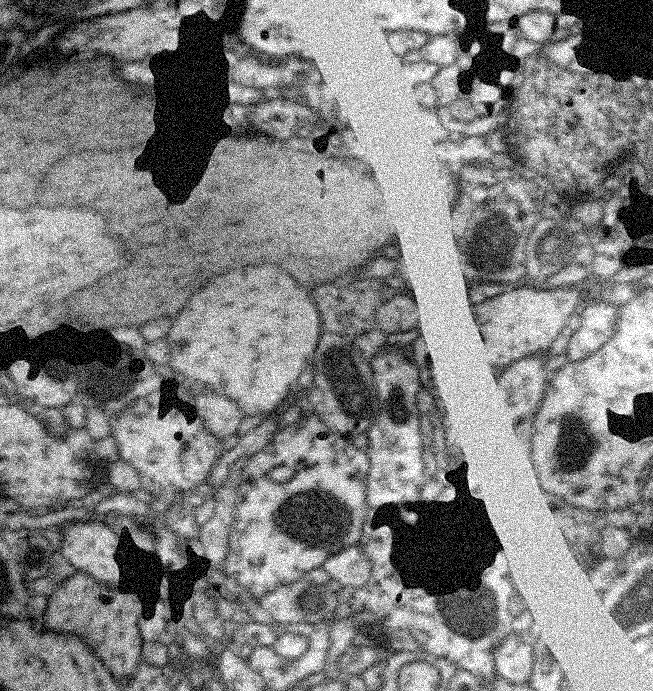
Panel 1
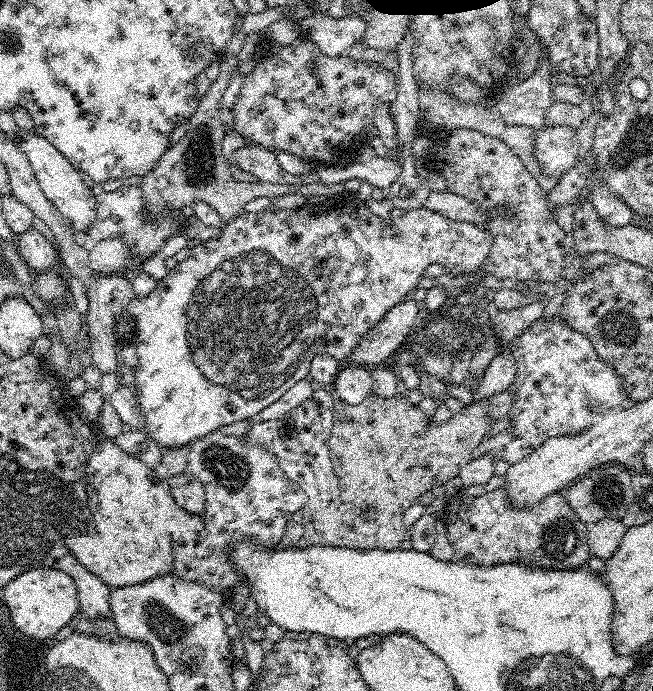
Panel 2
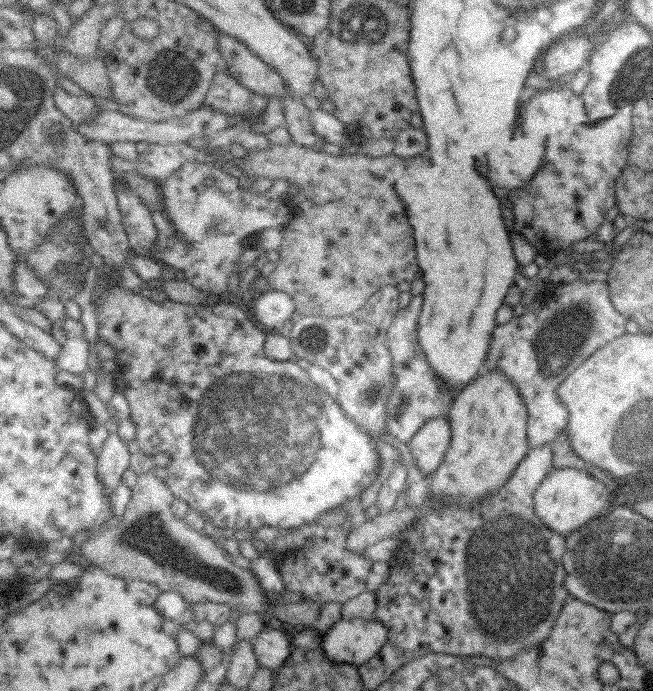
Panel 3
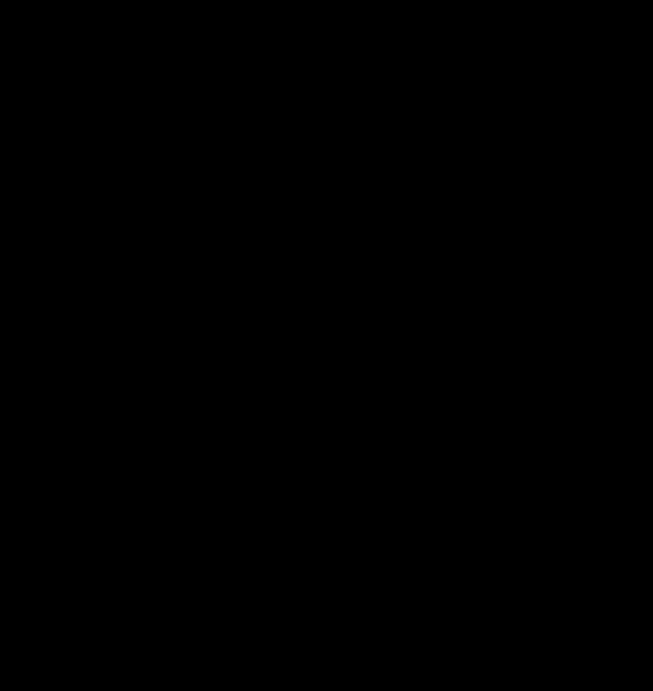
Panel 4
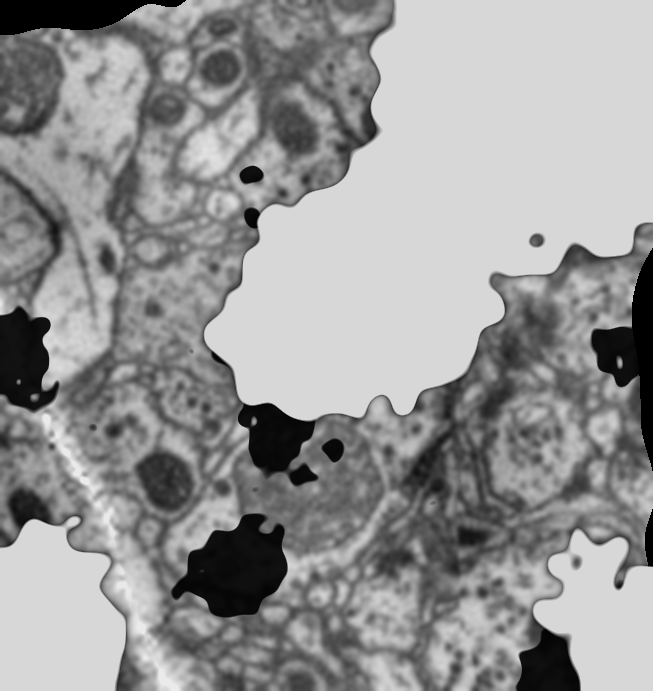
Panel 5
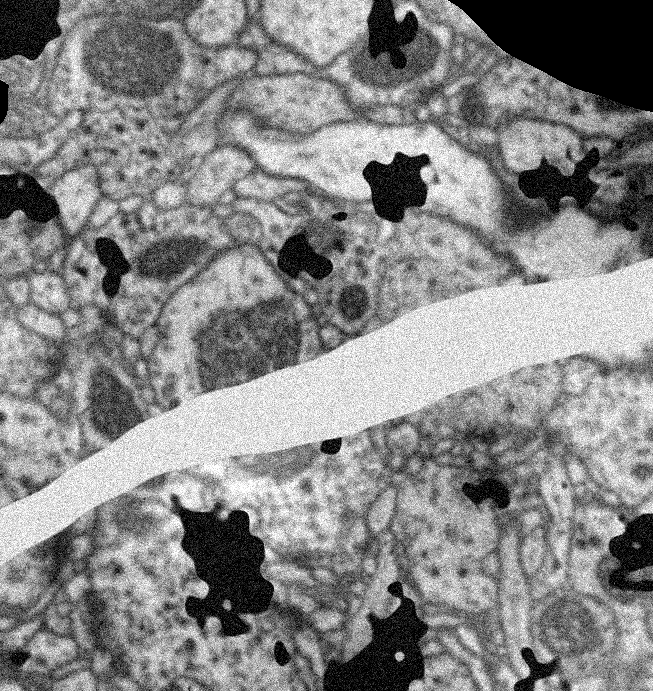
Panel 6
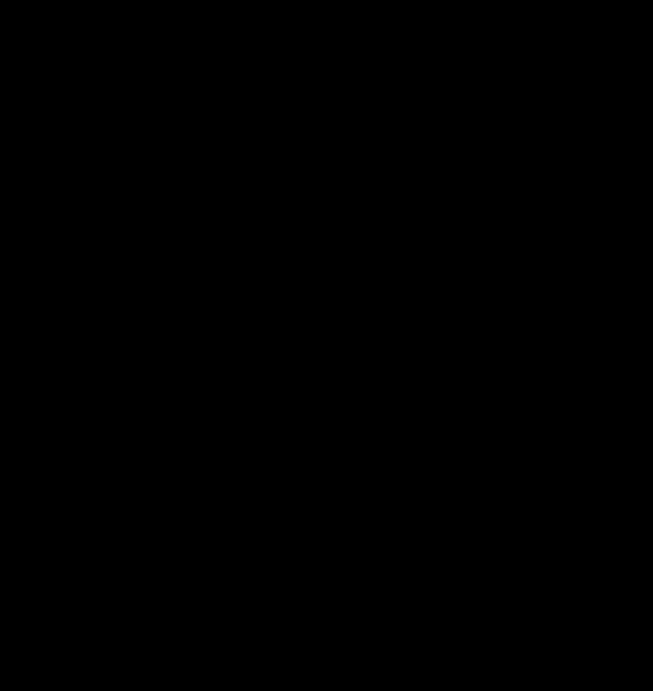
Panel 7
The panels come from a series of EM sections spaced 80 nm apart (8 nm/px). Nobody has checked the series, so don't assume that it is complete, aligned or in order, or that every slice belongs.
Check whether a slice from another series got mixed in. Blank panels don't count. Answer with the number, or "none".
1

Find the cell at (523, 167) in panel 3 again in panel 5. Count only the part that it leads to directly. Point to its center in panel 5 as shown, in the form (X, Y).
(10, 234)

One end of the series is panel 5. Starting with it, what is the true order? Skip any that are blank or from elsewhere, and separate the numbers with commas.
5, 2, 3, 6

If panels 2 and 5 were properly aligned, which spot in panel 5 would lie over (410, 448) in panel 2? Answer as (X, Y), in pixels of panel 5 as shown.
(215, 303)

